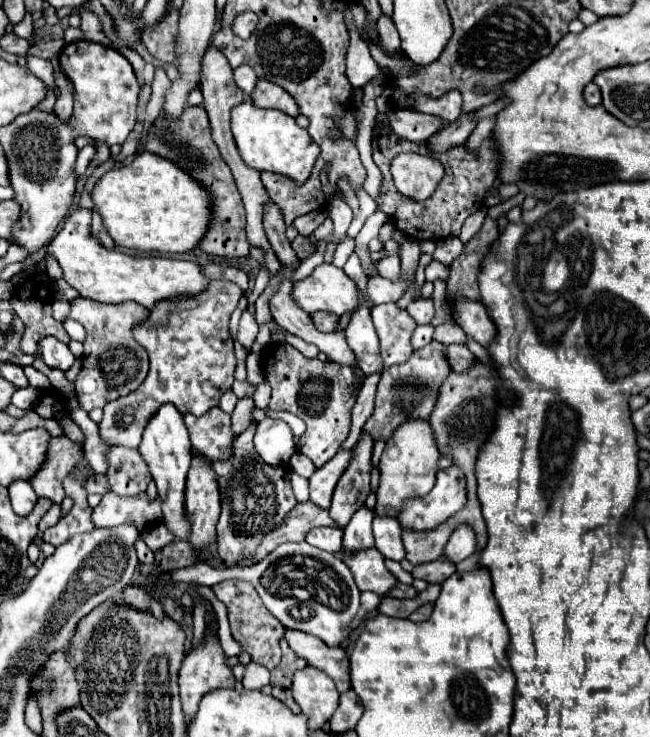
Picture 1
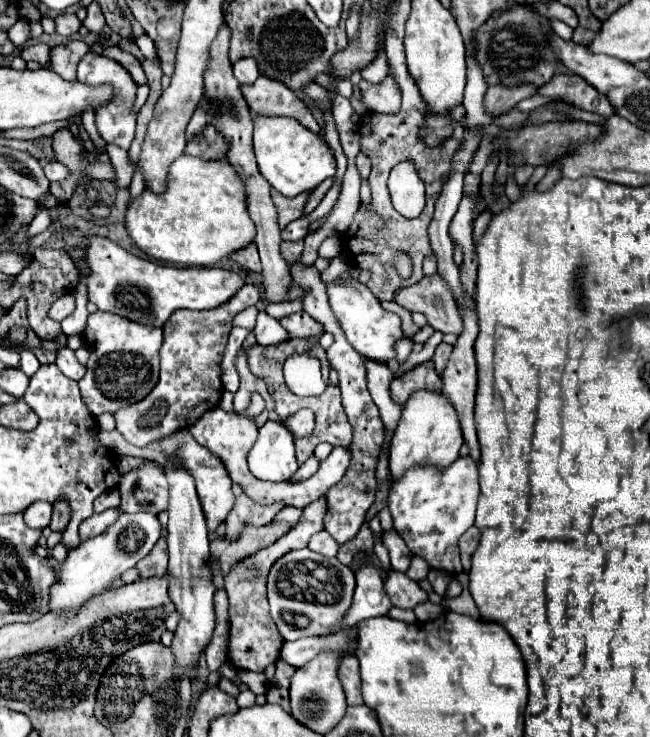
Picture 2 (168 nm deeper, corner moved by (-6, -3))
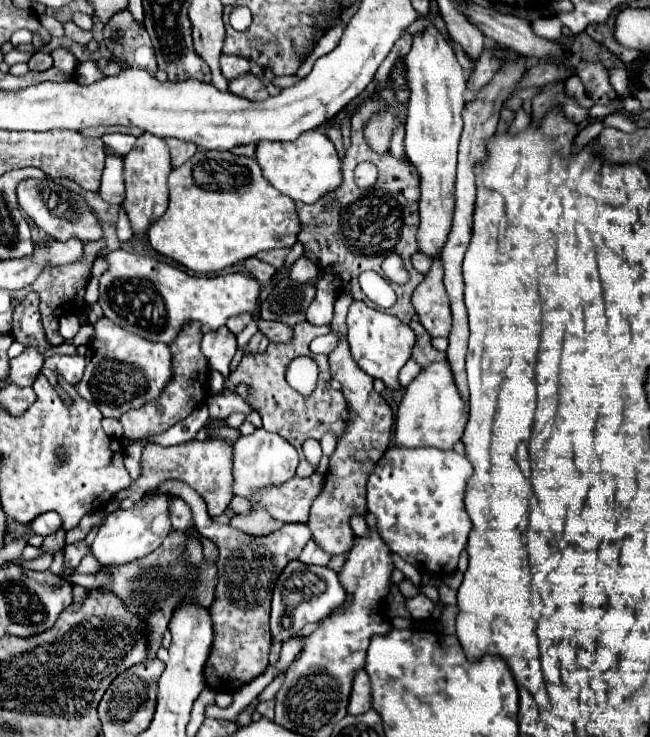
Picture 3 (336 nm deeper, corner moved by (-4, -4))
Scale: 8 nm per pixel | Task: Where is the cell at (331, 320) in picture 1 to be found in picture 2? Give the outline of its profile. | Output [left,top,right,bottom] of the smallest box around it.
[279,312,323,338]

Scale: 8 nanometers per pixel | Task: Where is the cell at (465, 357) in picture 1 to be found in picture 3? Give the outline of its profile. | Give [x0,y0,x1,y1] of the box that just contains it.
[409,321,445,369]

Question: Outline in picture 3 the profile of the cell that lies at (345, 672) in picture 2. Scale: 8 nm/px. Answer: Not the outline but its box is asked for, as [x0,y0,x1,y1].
[349,669,371,715]

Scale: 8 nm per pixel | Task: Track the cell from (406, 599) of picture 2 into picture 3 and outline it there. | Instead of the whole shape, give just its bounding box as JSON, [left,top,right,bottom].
[405,593,435,619]

